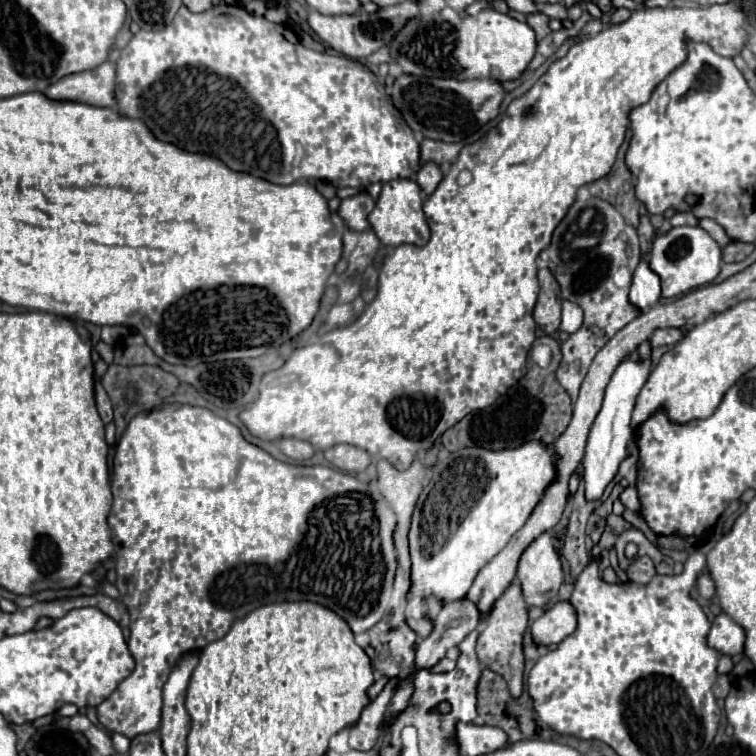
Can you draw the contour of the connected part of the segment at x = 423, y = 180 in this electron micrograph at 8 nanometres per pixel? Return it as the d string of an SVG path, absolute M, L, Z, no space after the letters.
M425 162L425 164L421 166L421 170L417 172L417 184L421 186L421 190L423 190L427 196L433 194L433 190L435 190L437 184L441 182L441 178L443 178L441 168L439 168L439 164L435 164L435 162Z

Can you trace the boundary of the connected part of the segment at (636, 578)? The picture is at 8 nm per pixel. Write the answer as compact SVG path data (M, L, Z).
M637 556L637 558L633 558L633 562L629 564L629 568L627 568L625 572L627 572L627 578L629 578L631 582L647 584L647 582L655 576L655 566L653 566L651 558L647 558L647 556Z

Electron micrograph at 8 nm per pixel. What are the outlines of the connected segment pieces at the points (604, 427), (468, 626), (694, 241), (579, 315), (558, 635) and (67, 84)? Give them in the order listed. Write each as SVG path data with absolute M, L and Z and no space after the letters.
M643 342L615 368L615 372L613 372L613 376L611 376L611 380L605 388L603 404L601 404L601 410L599 410L597 418L593 420L591 430L589 430L585 456L583 456L583 462L581 462L583 464L585 498L589 502L599 500L603 496L603 490L615 478L615 474L619 470L619 464L627 458L627 444L633 438L631 412L635 408L635 398L637 398L639 390L643 388L649 372L651 372L651 344Z
M467 598L447 602L435 618L433 632L419 644L415 652L415 668L433 668L451 646L457 646L469 632L479 626L479 618L481 612L477 610L477 604L469 602Z
M699 226L671 228L667 234L653 242L649 266L661 278L663 298L675 298L691 288L711 284L721 270L721 246Z
M563 300L563 316L561 316L559 330L573 334L581 328L581 322L583 322L583 310L575 302Z
M557 602L549 610L545 610L543 616L535 620L531 632L537 644L549 646L565 640L575 628L577 628L577 616L571 602Z
M103 62L93 70L69 74L49 86L43 94L69 102L89 102L89 106L117 108L115 96L115 62Z

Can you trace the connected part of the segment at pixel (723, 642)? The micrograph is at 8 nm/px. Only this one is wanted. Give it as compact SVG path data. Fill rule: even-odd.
M719 614L713 620L711 632L707 636L707 642L709 642L711 648L719 650L721 654L735 656L735 654L743 652L745 632L737 622L733 622L733 618L729 618L727 614Z

